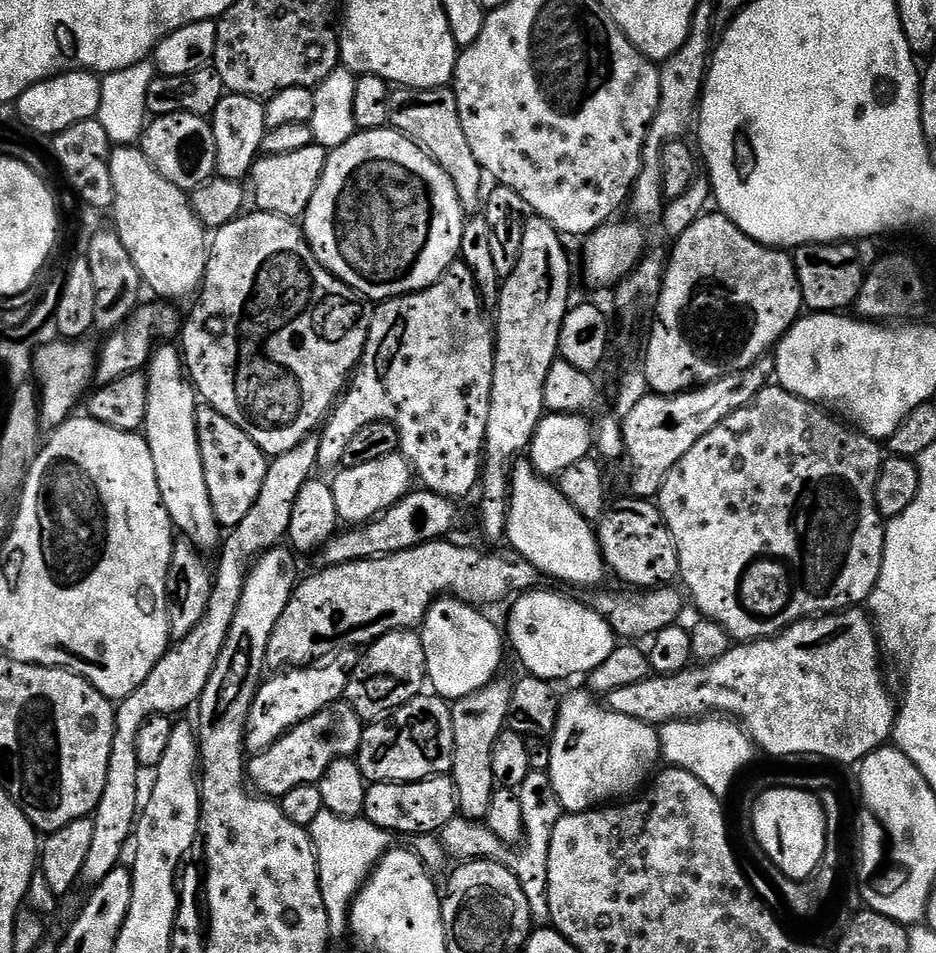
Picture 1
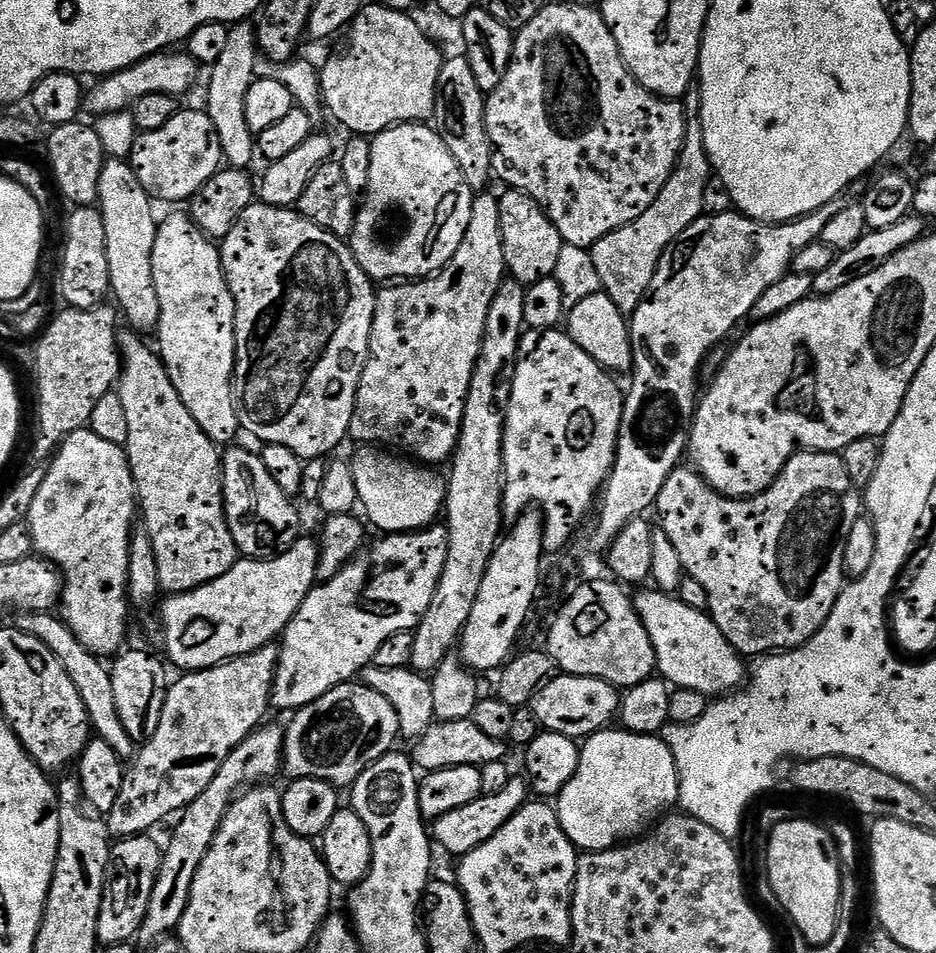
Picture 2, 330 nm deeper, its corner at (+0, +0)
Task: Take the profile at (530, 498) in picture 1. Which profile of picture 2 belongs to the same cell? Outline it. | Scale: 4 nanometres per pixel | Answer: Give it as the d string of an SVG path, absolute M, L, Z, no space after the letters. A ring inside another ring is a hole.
M659 590L651 591L638 593L634 596L634 603L638 618L642 618L642 626L646 626L650 634L650 642L654 646L656 672L669 685L686 690L698 690L703 696L709 698L719 698L737 691L746 680L745 661L740 653L734 650L734 646L726 642L722 630L718 630L711 615L708 612L694 610L694 606L686 606L686 602L682 602L675 595Z

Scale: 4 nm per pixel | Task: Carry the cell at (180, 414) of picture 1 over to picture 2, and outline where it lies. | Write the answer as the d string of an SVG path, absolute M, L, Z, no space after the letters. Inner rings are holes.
M105 159L102 178L98 178L98 207L102 214L102 226L106 230L106 262L110 266L110 296L115 307L128 319L127 327L141 334L155 333L160 326L158 290L154 290L154 238L158 216L152 213L153 197L138 182L131 163L127 159Z

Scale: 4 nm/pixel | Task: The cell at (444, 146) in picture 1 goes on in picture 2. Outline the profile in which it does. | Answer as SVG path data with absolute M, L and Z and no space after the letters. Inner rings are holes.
M379 2L365 3L358 15L352 19L352 23L347 29L346 37L348 36L348 45L346 45L337 56L330 57L325 64L322 64L322 67L320 68L320 99L323 107L326 109L326 112L329 112L329 114L341 124L342 127L349 128L349 133L375 138L379 132L385 132L387 128L395 128L397 124L428 122L435 117L438 74L442 70L446 56L445 53L440 53L439 46L420 29L419 22L411 20L412 18L413 17L409 15L409 13L384 8Z

